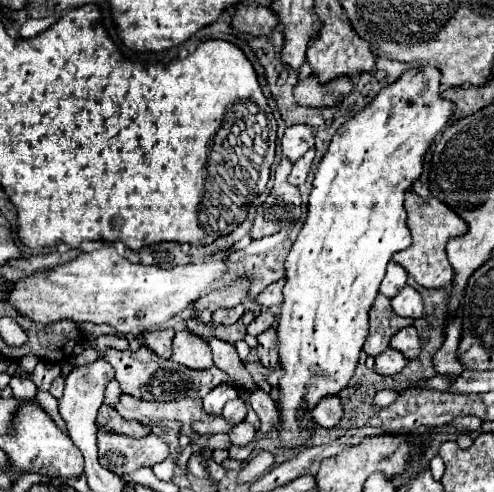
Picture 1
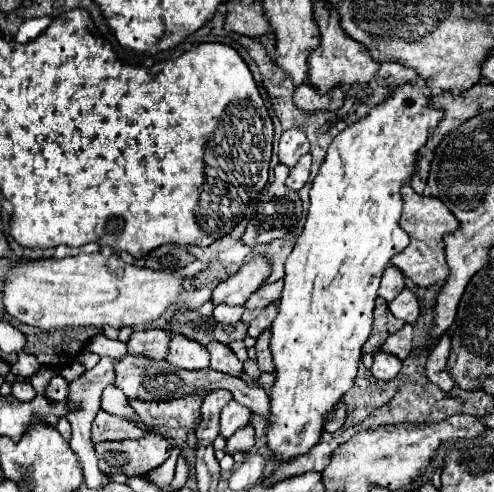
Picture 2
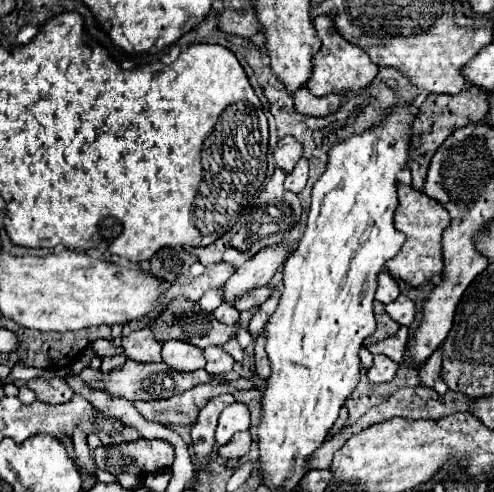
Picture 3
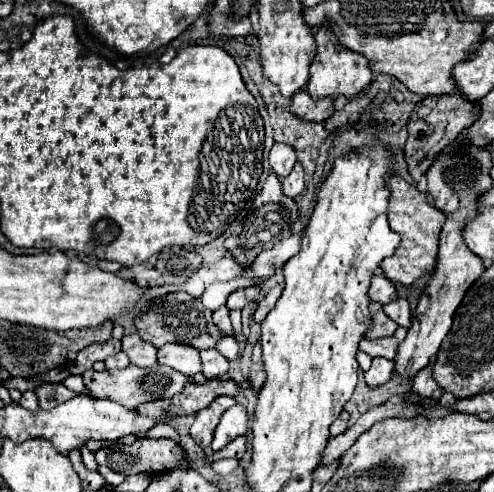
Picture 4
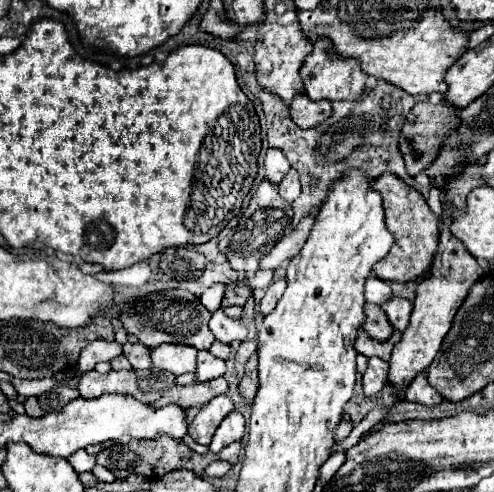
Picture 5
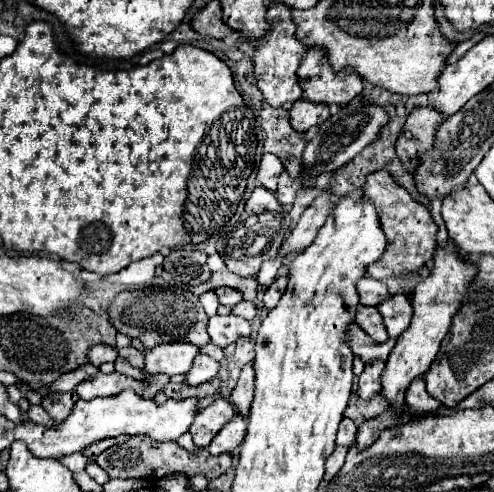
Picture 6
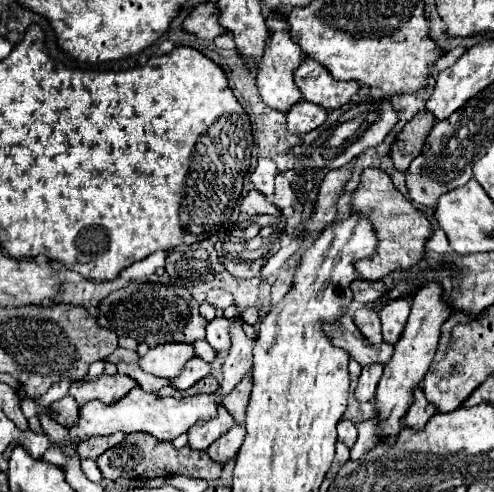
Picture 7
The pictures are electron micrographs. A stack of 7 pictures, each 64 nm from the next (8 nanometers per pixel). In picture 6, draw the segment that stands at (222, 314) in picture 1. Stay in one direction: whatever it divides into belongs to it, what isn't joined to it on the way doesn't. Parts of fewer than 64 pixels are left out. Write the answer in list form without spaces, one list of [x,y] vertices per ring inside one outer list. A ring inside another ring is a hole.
[[[212,316],[208,322],[208,336],[210,342],[214,342],[220,348],[226,348],[230,344],[236,342],[238,336],[250,336],[252,326],[248,320],[240,318],[240,316]]]

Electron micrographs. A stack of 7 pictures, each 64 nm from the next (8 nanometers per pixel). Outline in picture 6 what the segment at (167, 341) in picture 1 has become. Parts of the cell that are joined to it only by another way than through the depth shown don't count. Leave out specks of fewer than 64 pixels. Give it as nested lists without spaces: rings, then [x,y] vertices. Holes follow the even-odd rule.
[[[128,346],[128,348],[120,348],[118,350],[118,356],[120,358],[126,358],[132,366],[136,366],[136,368],[142,368],[144,366],[144,354],[142,352],[138,352],[134,346]]]

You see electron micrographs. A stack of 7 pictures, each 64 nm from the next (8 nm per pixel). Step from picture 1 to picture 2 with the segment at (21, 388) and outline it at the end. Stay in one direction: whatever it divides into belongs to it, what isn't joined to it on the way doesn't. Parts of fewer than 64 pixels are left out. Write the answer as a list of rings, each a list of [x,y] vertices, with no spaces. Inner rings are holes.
[[[18,380],[12,384],[12,394],[20,400],[20,402],[30,402],[36,396],[36,390],[32,388],[32,384],[28,380]]]

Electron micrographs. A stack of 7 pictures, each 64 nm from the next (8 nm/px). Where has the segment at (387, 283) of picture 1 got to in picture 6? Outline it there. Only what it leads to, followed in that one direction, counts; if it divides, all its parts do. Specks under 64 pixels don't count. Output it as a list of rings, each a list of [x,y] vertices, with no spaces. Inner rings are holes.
[[[370,276],[360,278],[356,282],[356,290],[358,290],[360,304],[364,304],[364,306],[378,306],[388,296],[386,286],[382,282],[370,278]]]

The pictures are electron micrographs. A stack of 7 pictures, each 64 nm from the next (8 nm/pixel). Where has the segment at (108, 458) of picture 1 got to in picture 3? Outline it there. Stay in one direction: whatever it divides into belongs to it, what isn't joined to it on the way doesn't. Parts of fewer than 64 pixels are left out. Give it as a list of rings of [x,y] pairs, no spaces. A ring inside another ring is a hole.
[[[138,438],[128,444],[100,446],[94,450],[94,462],[100,470],[110,474],[130,472],[136,476],[146,476],[170,468],[174,462],[174,446],[166,440],[146,440]]]

